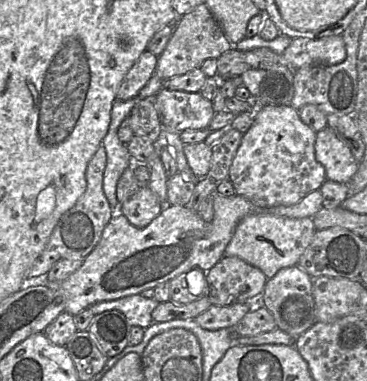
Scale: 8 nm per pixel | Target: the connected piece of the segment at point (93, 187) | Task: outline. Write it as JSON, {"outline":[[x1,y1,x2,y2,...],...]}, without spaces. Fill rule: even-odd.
{"outline":[[101,144,87,165,85,192,75,205,61,216,43,252,25,272,26,279,47,275,52,266,61,259,85,259,99,243,105,227,113,217,113,210,103,190,106,164,107,153,105,147]]}

